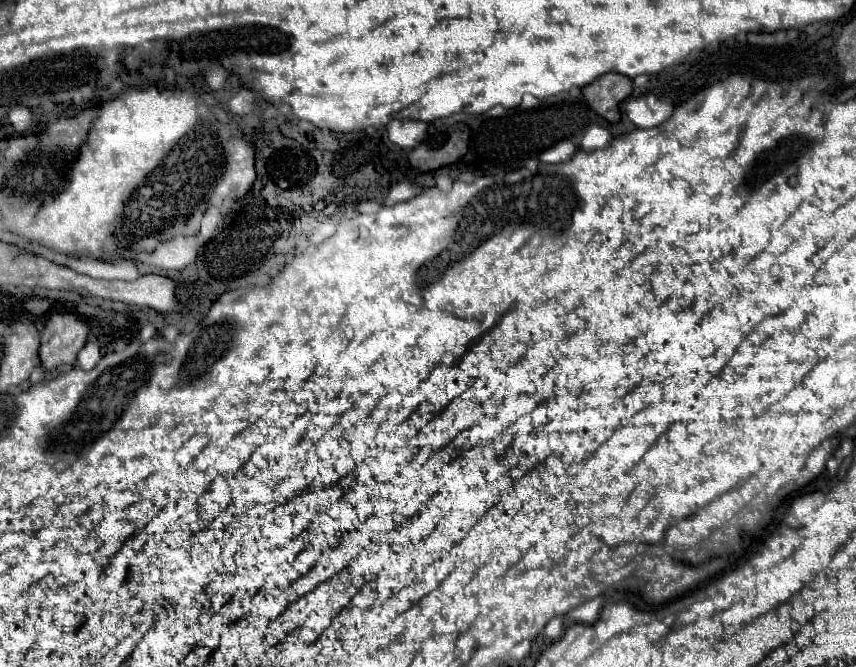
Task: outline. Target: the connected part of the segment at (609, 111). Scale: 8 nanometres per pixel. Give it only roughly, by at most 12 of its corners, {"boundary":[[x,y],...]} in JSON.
{"boundary":[[605,74],[581,94],[599,116],[619,122],[631,80]]}

